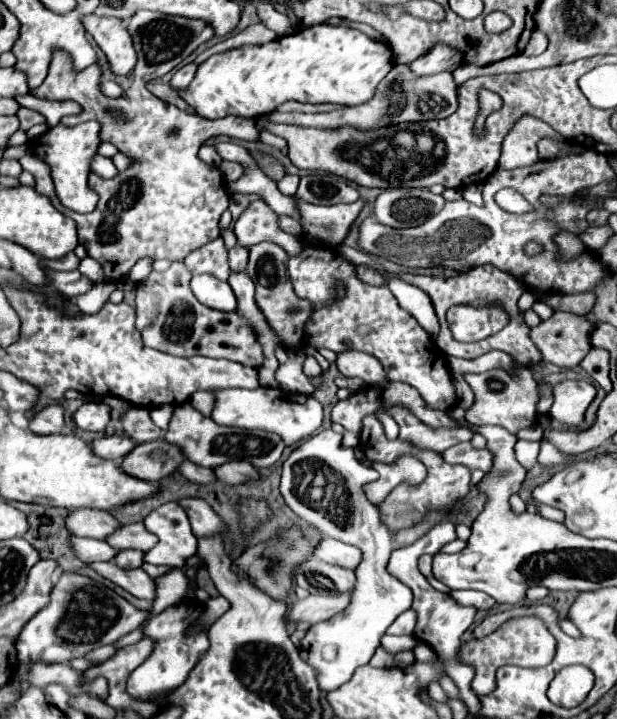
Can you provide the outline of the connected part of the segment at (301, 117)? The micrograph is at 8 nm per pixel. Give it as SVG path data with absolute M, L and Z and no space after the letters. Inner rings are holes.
M393 64L387 76L379 82L375 96L359 106L347 106L333 112L321 114L297 114L297 112L271 112L271 122L285 122L285 124L299 124L299 126L317 126L317 128L333 128L341 124L361 126L369 130L369 126L387 126L395 122L419 122L419 120L433 120L433 118L447 118L459 106L457 100L457 84L453 82L451 72L439 72L431 76L417 76L405 64Z

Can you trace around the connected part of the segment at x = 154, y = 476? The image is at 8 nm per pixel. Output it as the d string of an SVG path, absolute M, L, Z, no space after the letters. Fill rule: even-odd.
M163 440L155 442L145 442L135 446L121 462L121 470L133 478L145 480L145 482L155 482L165 476L169 476L181 462L183 454L177 446L167 444Z

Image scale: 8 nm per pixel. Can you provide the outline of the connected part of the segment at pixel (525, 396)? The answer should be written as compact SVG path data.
M515 362L515 376L507 370L495 368L481 374L465 374L465 380L471 384L477 402L481 402L481 406L473 406L473 410L469 412L469 422L473 426L497 424L509 430L511 434L517 434L519 430L531 428L533 424L537 424L537 410L535 410L537 388L535 388L535 380L529 366Z

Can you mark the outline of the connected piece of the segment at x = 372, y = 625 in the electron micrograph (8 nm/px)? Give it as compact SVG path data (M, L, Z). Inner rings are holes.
M323 430L307 438L285 460L281 474L281 494L305 524L323 536L357 546L363 552L363 560L355 568L357 584L351 592L351 604L333 618L313 624L299 644L301 658L317 672L317 684L323 692L345 684L355 668L371 660L381 636L401 612L411 608L413 600L411 590L387 572L391 534L381 520L381 510L363 492L365 484L377 480L377 472L361 466L353 448L345 448L341 438L333 430Z

